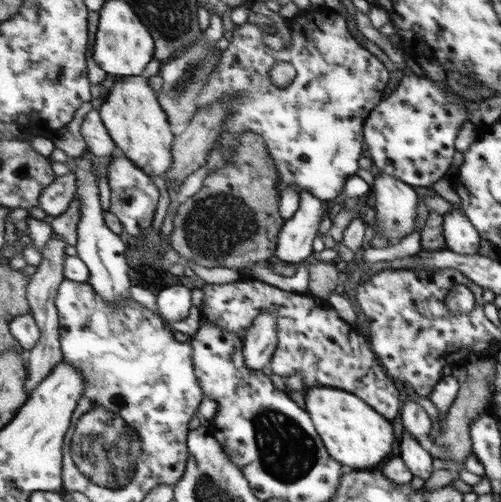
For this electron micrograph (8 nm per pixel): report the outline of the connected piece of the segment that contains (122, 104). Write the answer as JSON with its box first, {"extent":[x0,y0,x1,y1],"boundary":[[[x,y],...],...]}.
{"extent":[100,75,174,177],"boundary":[[[141,75],[117,80],[109,91],[106,97],[106,103],[103,105],[100,113],[102,114],[105,125],[107,125],[111,135],[117,142],[119,150],[138,164],[147,174],[162,177],[170,170],[171,162],[174,161],[174,149],[171,149],[173,133],[169,129],[167,115],[165,115],[165,111],[163,111],[159,104],[159,94],[151,87],[151,81],[149,80],[147,77]]]}

